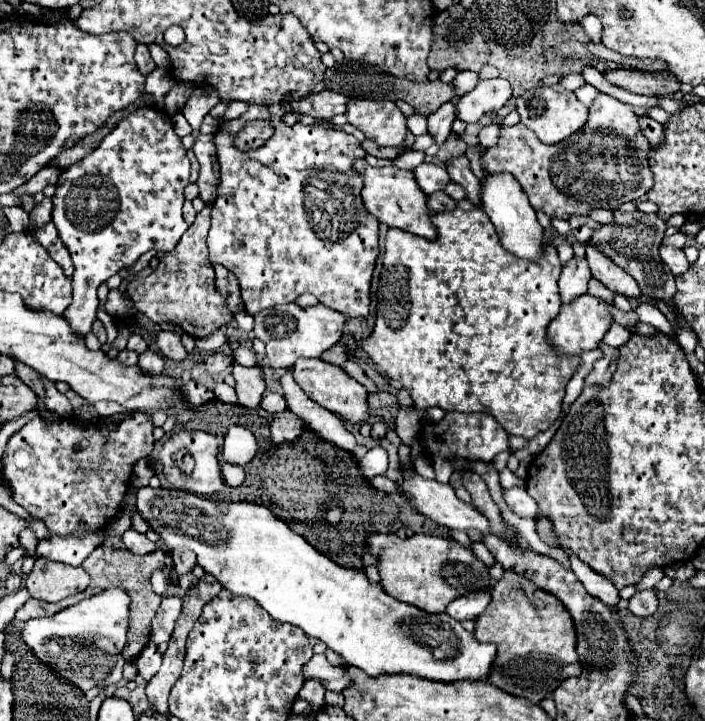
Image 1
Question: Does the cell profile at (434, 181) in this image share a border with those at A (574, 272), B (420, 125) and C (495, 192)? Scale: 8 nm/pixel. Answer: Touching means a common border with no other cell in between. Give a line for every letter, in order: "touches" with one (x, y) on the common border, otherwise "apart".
A: apart
B: apart
C: apart

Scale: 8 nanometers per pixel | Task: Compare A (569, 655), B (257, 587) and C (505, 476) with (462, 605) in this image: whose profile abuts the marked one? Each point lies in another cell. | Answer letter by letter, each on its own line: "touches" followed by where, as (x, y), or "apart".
A: touches (486, 606)
B: touches (452, 616)
C: apart

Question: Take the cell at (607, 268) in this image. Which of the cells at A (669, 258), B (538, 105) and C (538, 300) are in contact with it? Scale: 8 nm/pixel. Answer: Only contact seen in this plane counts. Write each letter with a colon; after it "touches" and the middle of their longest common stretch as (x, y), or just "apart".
A: apart
B: apart
C: apart

